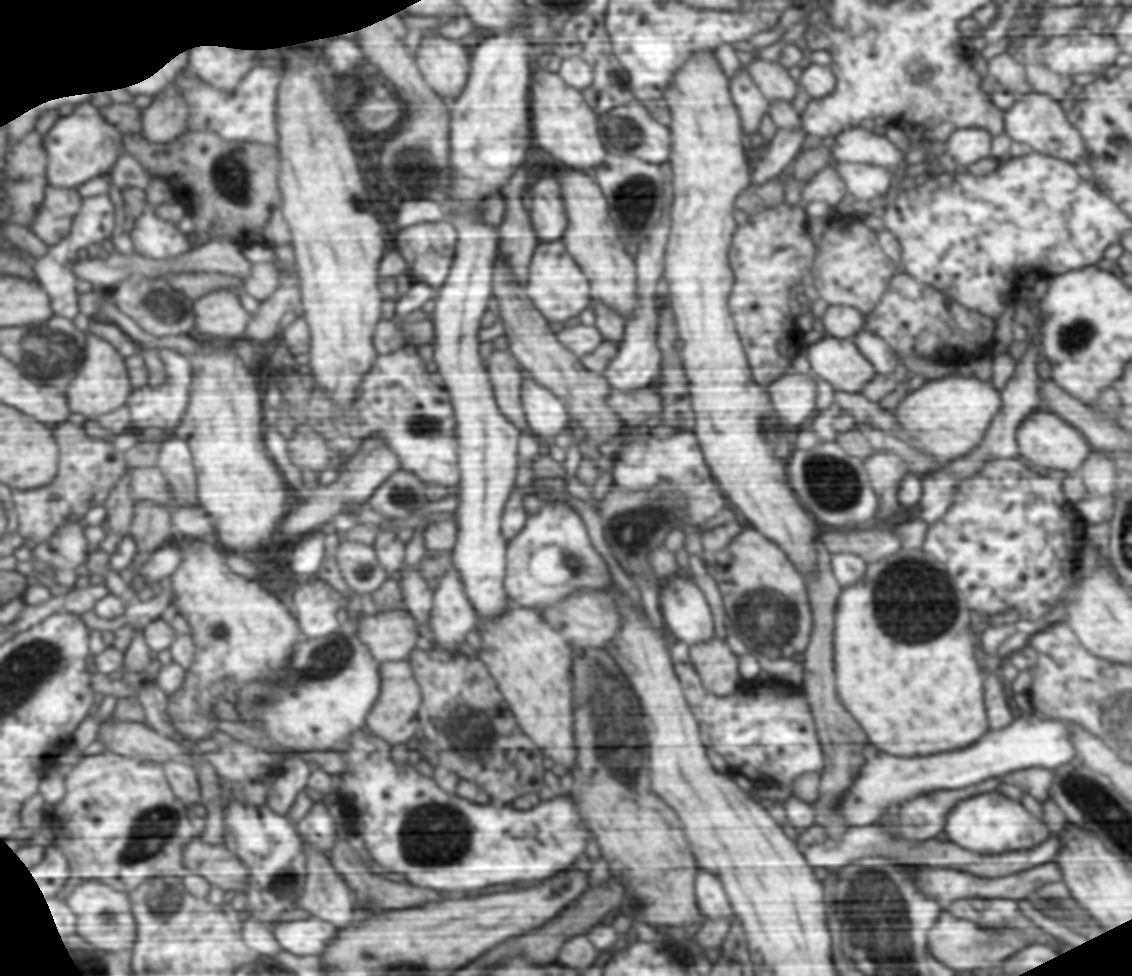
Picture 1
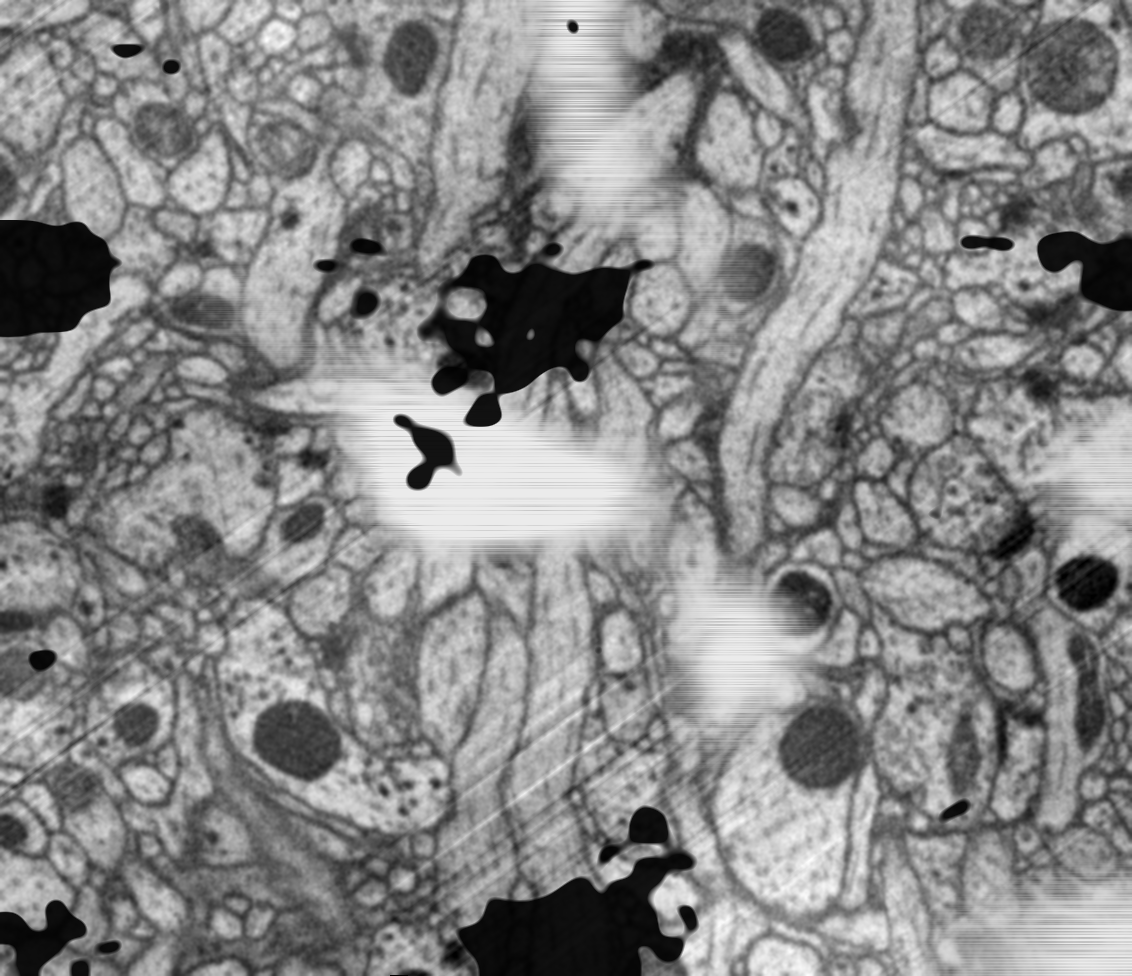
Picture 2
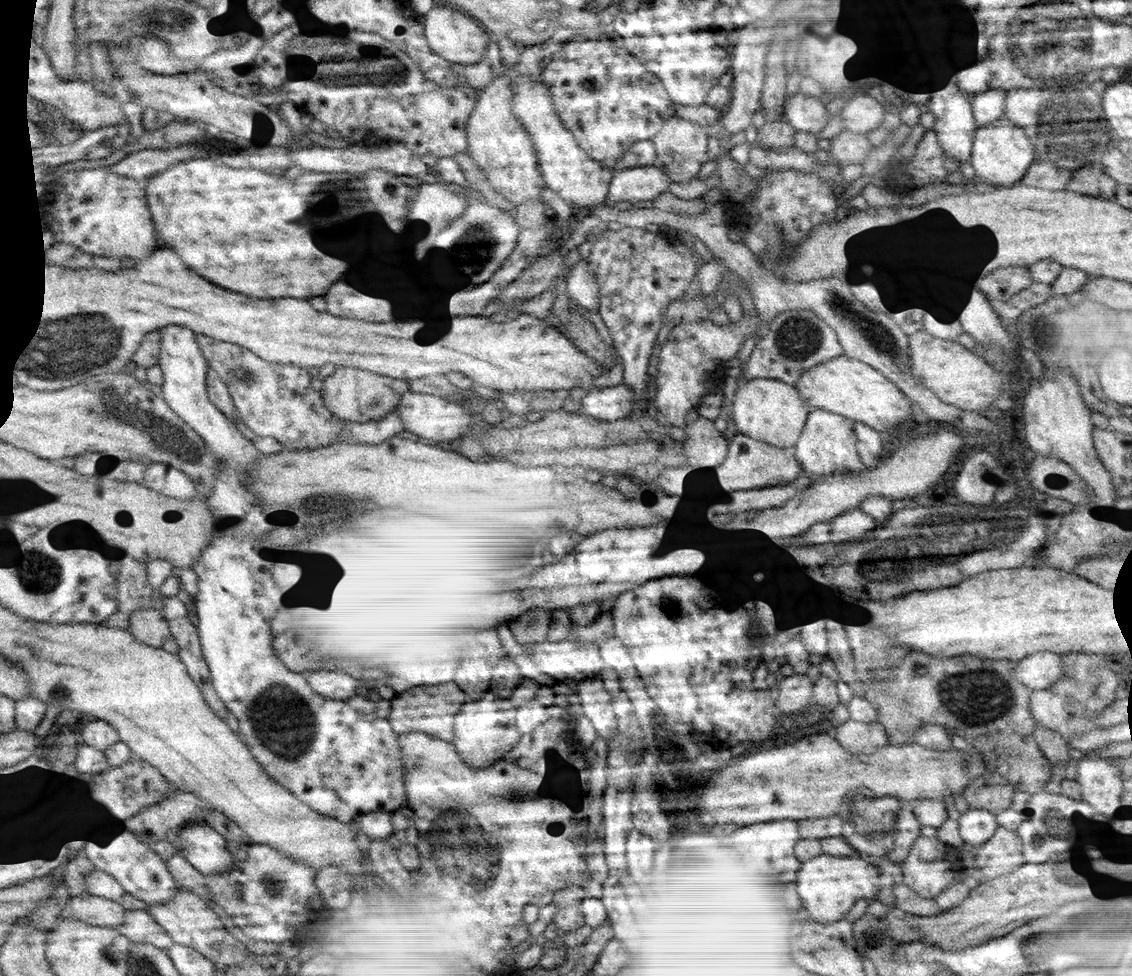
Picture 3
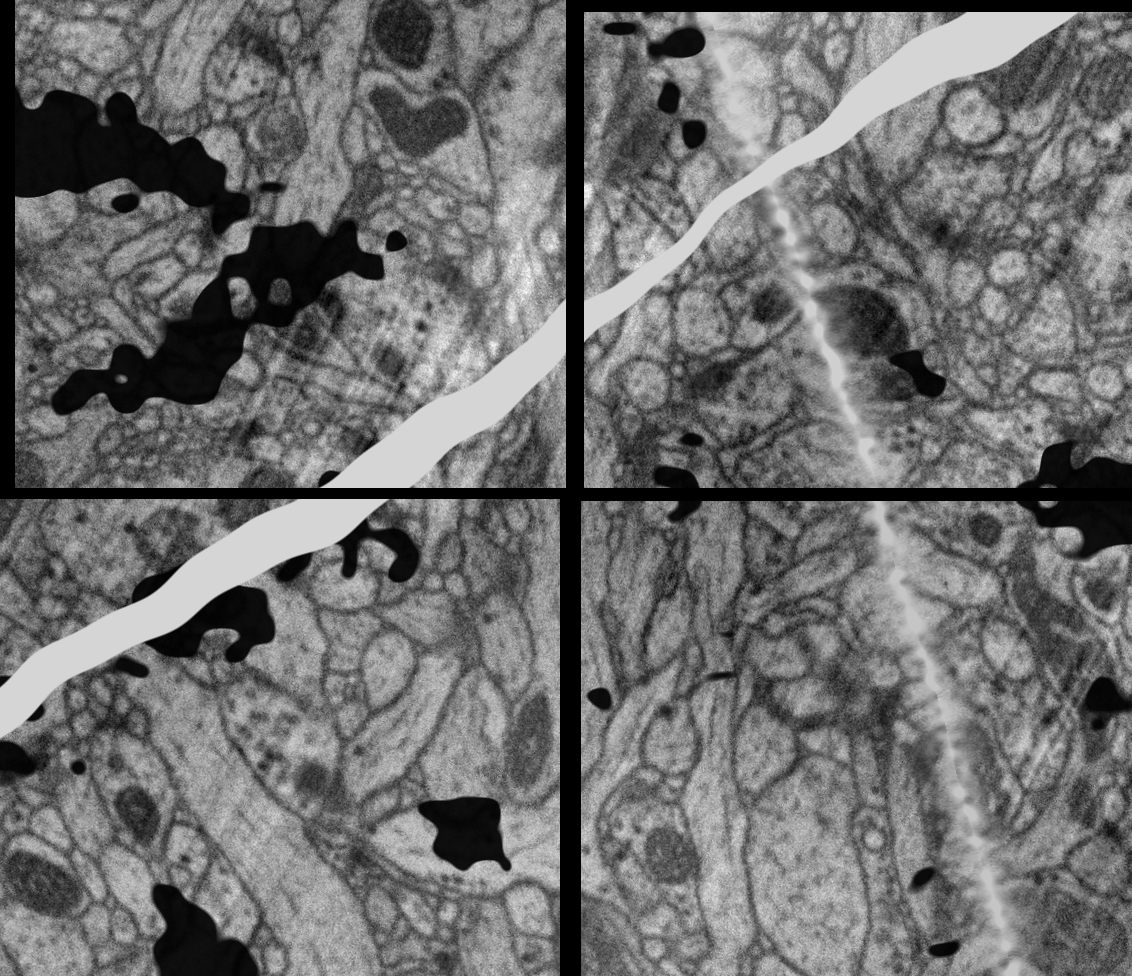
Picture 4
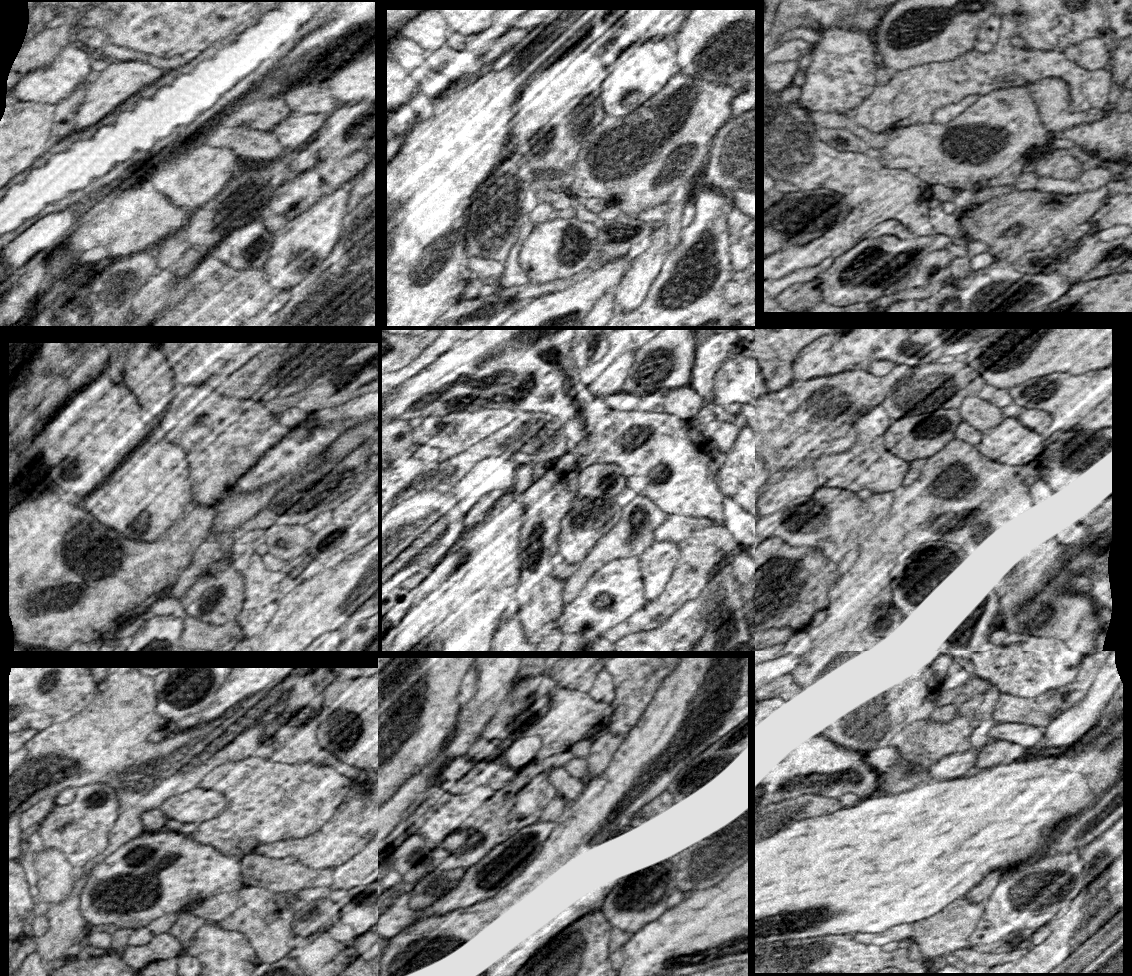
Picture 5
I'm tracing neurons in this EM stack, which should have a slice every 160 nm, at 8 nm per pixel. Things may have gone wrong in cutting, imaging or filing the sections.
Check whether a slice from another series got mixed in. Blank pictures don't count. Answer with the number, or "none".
5

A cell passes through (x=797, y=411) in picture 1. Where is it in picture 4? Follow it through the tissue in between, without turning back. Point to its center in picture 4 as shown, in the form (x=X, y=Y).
(x=767, y=510)

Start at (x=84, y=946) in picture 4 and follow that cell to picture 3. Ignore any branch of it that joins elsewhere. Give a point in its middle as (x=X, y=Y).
(x=91, y=962)

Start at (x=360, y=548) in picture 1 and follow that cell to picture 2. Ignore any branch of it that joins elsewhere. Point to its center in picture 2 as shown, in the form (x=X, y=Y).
(x=345, y=483)

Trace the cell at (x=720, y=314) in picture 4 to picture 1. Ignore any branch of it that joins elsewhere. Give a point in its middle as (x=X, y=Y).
(x=560, y=290)

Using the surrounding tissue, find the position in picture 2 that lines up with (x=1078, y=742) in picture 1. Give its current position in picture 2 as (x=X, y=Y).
(x=910, y=944)

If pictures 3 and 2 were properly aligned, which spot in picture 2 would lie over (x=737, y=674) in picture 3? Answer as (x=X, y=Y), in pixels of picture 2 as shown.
(x=403, y=294)

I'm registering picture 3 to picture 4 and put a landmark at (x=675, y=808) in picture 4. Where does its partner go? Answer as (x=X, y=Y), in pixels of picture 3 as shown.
(x=295, y=373)

